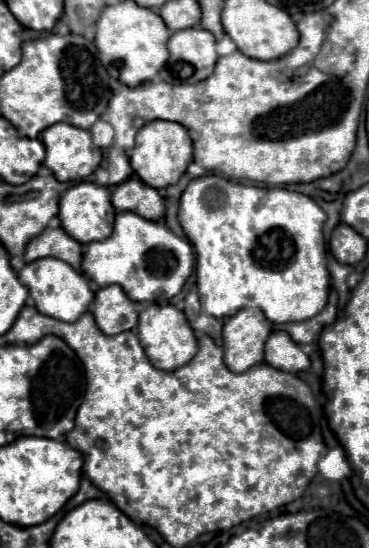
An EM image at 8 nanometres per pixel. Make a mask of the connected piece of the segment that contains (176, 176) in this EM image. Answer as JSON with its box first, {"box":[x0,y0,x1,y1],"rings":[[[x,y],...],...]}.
{"box":[130,120,192,188],"rings":[[[152,120],[144,124],[136,134],[136,146],[130,156],[130,164],[134,172],[152,188],[166,188],[180,180],[192,162],[192,140],[188,130],[178,122],[168,120]]]}

